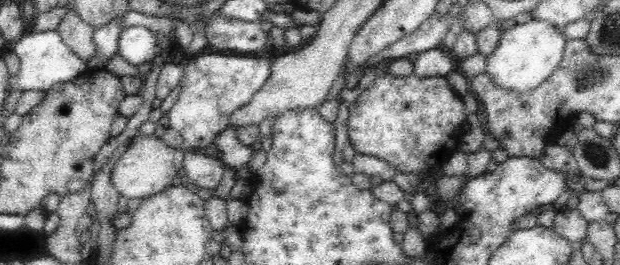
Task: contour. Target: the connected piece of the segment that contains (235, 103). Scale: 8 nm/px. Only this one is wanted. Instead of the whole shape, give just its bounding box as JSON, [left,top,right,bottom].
[168,53,271,192]

